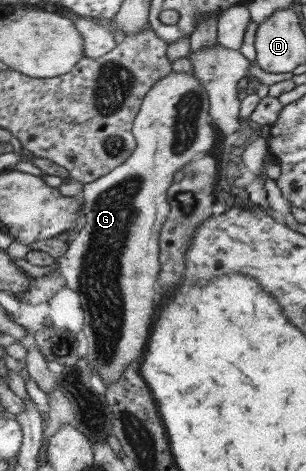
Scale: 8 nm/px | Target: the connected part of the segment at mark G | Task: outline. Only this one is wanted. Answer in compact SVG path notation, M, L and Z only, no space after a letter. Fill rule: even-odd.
M173 73L165 75L163 79L157 80L157 83L147 91L147 94L143 97L140 104L138 114L132 123L132 136L135 140L135 148L131 155L123 164L112 168L106 175L100 176L91 182L85 183L79 193L82 200L81 216L82 224L76 233L70 238L68 247L62 256L57 257L56 264L58 264L57 271L64 279L66 287L77 292L81 310L83 310L83 324L81 332L87 340L87 355L84 357L86 363L92 372L96 372L96 376L103 382L114 382L122 376L122 372L126 366L132 363L137 363L140 358L144 347L146 346L146 339L149 335L149 322L151 322L151 316L153 316L153 296L155 296L155 290L153 290L153 284L155 284L155 278L157 278L157 272L159 272L158 261L158 236L160 228L165 222L165 216L169 212L169 205L166 201L167 187L173 183L172 176L176 170L180 168L195 154L204 154L211 149L211 145L215 144L217 140L215 138L215 132L209 120L209 102L205 89L199 85L199 80L195 79L193 74L189 73Z

